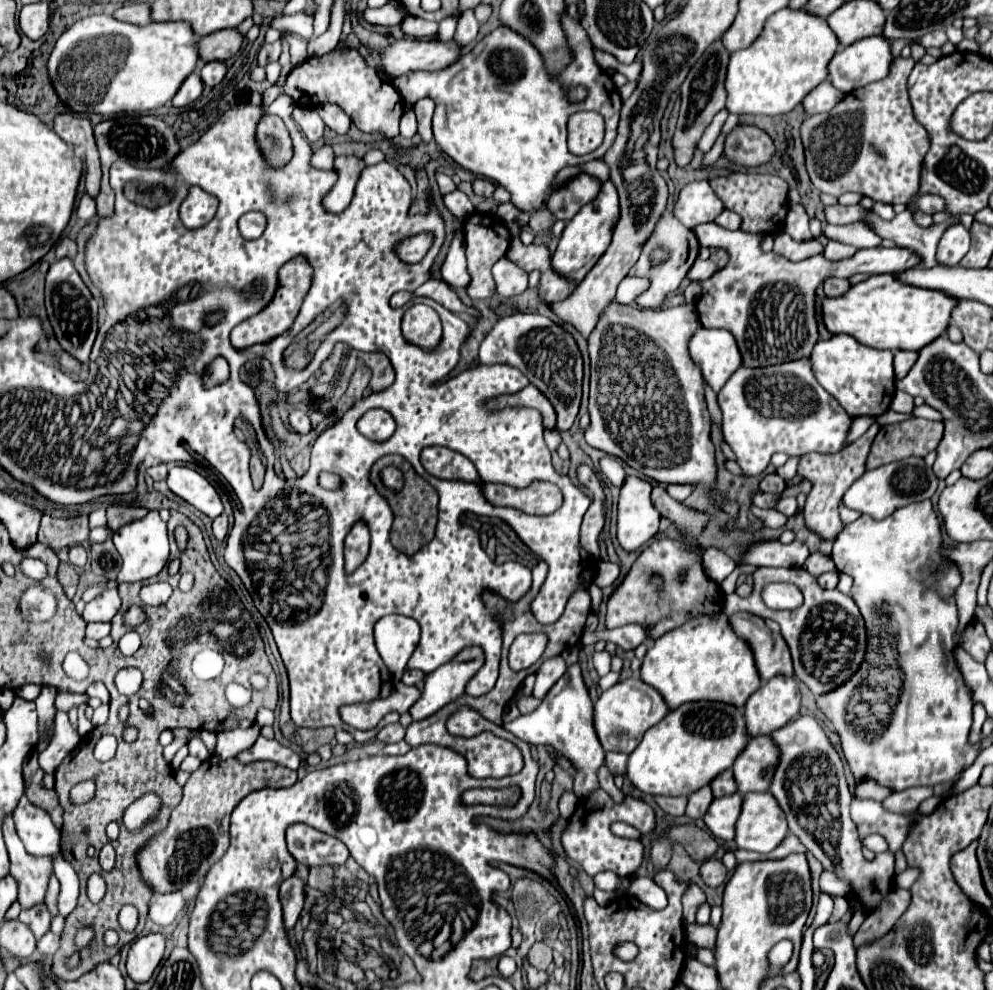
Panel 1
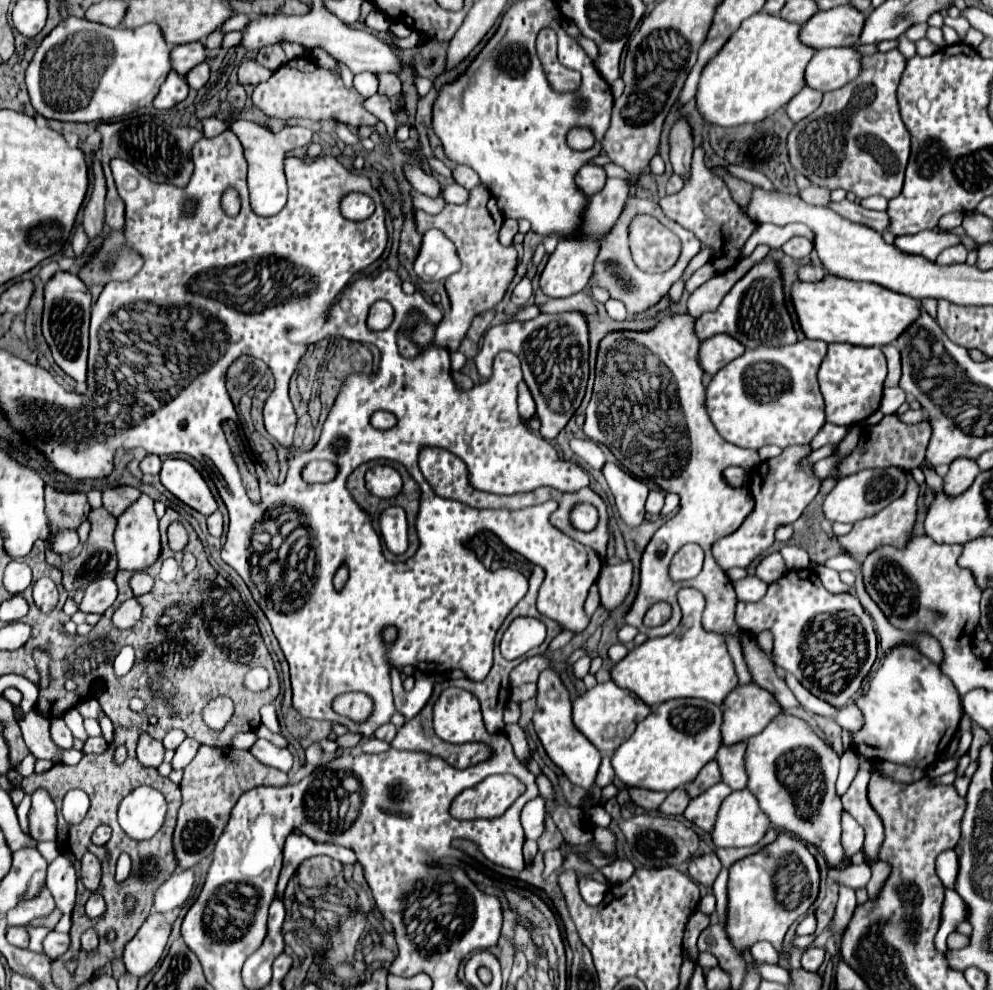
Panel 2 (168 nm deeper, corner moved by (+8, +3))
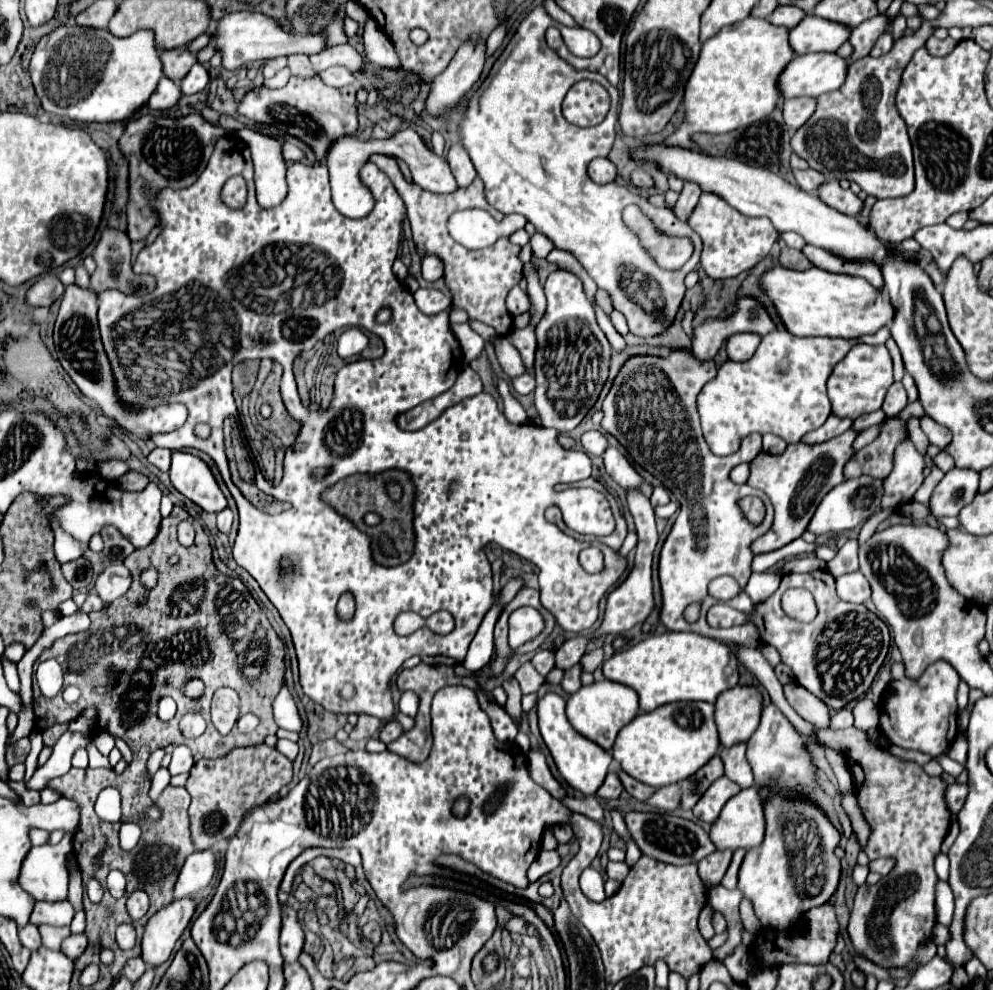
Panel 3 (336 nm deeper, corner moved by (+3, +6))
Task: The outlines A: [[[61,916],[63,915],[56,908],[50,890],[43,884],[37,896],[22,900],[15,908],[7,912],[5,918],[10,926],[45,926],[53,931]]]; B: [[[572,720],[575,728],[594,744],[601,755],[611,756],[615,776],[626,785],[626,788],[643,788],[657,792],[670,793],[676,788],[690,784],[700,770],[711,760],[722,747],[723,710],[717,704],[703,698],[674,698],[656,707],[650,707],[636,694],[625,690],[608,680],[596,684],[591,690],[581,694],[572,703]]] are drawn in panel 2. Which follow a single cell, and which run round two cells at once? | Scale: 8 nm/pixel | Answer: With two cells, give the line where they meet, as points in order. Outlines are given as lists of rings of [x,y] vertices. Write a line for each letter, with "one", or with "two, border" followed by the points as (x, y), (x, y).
A: two, border (56, 908), (48, 915), (32, 919), (29, 924)
B: two, border (653, 707), (633, 731), (612, 755)

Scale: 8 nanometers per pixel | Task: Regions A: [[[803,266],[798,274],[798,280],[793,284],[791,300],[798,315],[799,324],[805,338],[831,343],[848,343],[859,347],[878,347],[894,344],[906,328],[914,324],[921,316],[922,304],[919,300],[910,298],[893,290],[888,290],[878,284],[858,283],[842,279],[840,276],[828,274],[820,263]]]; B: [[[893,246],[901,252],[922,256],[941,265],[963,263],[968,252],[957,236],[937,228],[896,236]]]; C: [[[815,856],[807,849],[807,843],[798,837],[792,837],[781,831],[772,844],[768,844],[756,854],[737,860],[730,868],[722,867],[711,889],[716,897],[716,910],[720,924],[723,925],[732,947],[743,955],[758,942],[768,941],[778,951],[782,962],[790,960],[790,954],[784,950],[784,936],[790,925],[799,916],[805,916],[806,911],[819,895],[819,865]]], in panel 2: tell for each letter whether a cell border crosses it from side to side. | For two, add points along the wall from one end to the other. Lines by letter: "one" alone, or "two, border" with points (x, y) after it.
A: two, border (827, 273), (822, 279), (813, 282), (798, 279)
B: two, border (960, 243), (947, 246), (936, 257), (935, 261)
C: two, border (729, 868), (726, 882), (727, 900), (724, 925)

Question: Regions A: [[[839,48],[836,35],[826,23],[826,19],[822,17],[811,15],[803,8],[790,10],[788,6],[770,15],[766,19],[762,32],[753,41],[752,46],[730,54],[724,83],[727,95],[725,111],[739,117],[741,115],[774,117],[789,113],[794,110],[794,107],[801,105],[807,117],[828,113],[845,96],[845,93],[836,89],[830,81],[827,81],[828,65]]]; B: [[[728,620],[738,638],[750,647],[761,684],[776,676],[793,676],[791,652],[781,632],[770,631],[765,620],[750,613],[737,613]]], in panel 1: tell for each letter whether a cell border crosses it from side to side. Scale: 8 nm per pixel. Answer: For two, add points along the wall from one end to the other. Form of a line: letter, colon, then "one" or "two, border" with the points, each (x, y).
A: two, border (826, 80), (824, 79), (820, 82), (801, 101), (801, 104)
B: one

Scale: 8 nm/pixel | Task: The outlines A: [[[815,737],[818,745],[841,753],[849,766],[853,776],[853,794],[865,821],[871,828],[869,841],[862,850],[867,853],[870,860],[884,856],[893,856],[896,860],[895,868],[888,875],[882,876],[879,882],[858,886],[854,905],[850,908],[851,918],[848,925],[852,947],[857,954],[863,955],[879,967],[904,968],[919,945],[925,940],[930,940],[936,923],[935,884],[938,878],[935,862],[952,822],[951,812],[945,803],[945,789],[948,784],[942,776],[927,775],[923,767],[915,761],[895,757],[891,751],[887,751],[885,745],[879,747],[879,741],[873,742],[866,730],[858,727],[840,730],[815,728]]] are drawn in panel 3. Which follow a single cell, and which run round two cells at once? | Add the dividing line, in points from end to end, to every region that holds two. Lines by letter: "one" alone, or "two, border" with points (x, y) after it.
A: one

